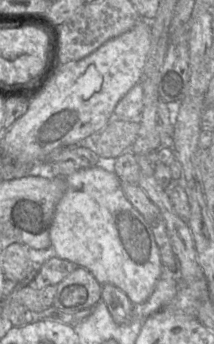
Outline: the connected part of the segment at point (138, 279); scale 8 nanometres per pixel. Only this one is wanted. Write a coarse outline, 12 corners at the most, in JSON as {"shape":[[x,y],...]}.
{"shape":[[115,172],[65,177],[60,259],[135,305],[162,273],[152,229]]}

